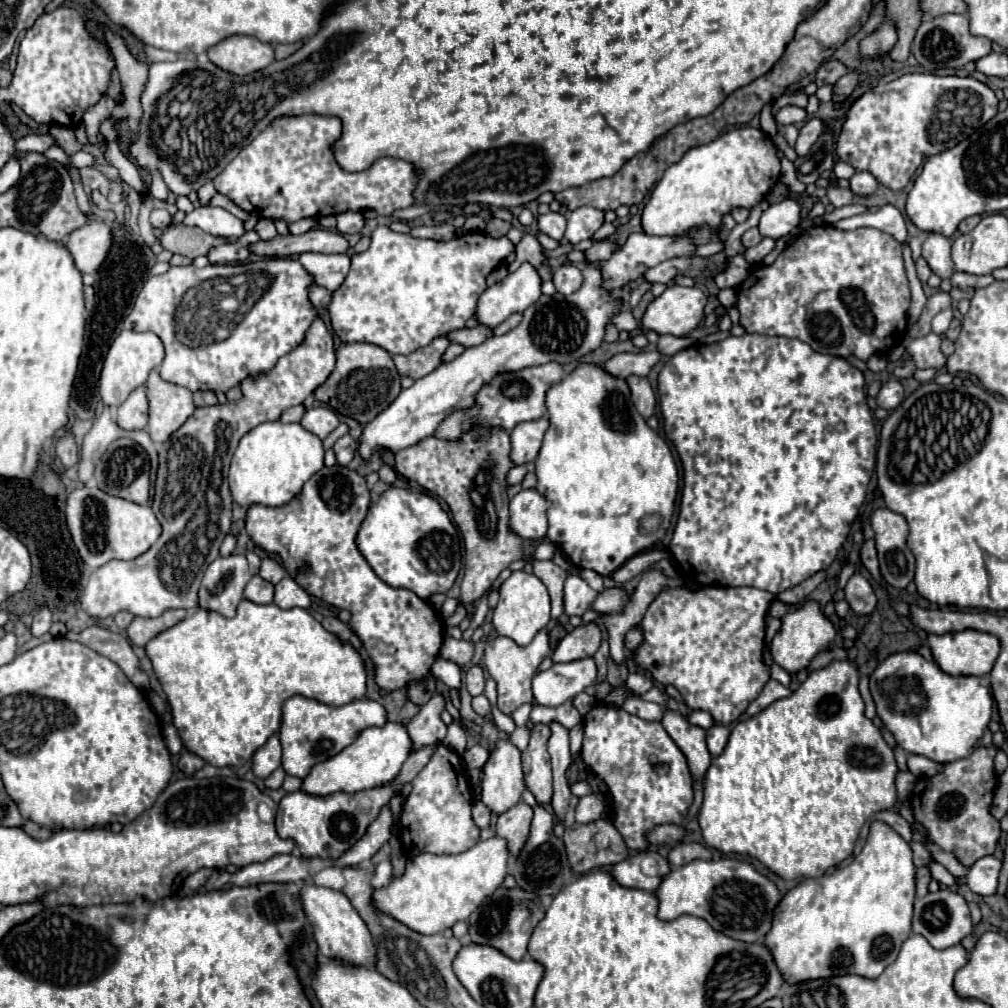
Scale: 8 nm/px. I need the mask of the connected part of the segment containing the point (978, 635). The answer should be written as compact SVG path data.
M963 630L963 632L953 632L953 634L931 634L927 638L927 644L933 652L935 662L939 664L939 668L951 676L963 676L963 674L971 674L971 676L987 676L993 668L993 662L997 660L999 654L999 640L993 634L987 632L979 632L979 630Z

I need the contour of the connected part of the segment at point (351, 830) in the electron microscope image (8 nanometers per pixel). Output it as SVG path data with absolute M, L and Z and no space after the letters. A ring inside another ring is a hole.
M421 746L417 750L413 750L405 762L405 766L401 768L401 774L387 786L381 788L373 788L373 790L361 790L355 794L345 794L345 792L335 792L329 796L313 796L307 794L303 790L285 794L283 800L279 802L279 810L277 810L277 834L281 838L291 838L295 840L297 848L301 850L301 854L305 854L305 858L337 858L337 854L343 854L345 850L349 850L349 846L353 846L367 830L369 822L373 822L373 818L377 818L381 806L389 804L391 796L395 794L395 790L401 788L401 784L411 782L417 772L429 762L429 758L433 756L437 746Z

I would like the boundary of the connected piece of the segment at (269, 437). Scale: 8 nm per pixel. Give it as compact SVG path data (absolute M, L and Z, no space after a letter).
M263 422L251 428L239 442L229 470L229 486L233 500L243 506L283 506L291 502L303 488L303 484L323 468L323 442L315 434L307 432L301 424Z

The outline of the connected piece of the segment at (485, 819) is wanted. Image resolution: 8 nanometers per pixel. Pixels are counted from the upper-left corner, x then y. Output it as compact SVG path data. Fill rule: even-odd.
M483 802L473 804L473 820L479 828L487 828L491 824L491 810Z

